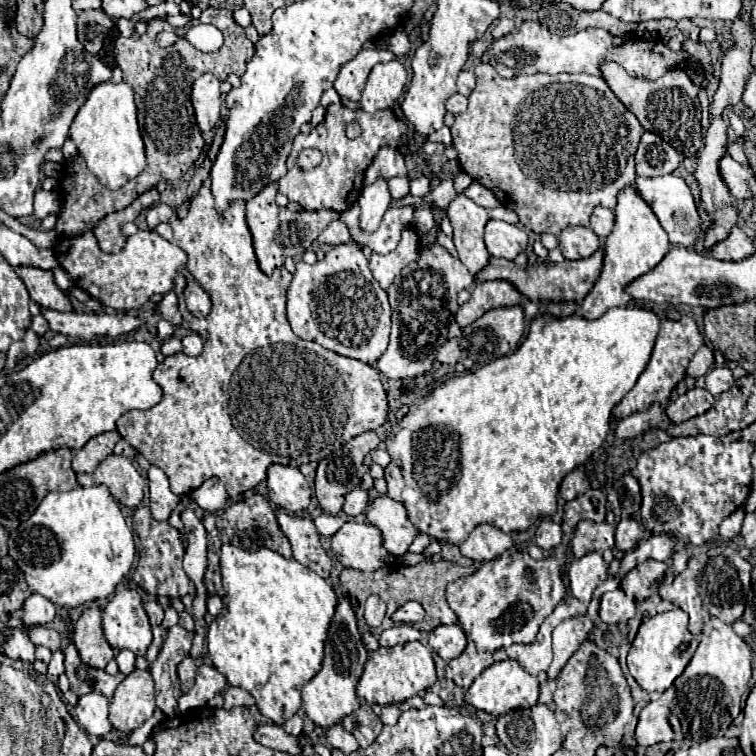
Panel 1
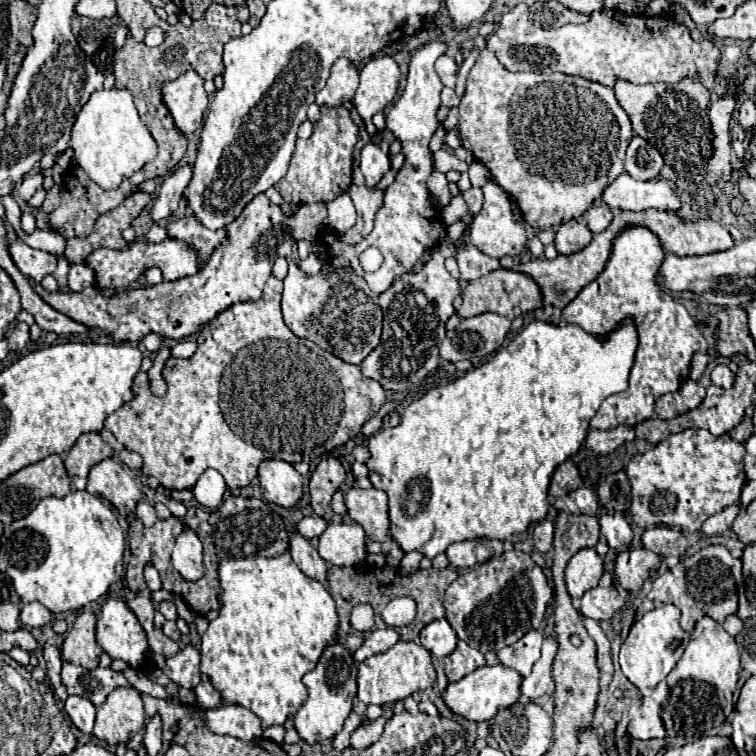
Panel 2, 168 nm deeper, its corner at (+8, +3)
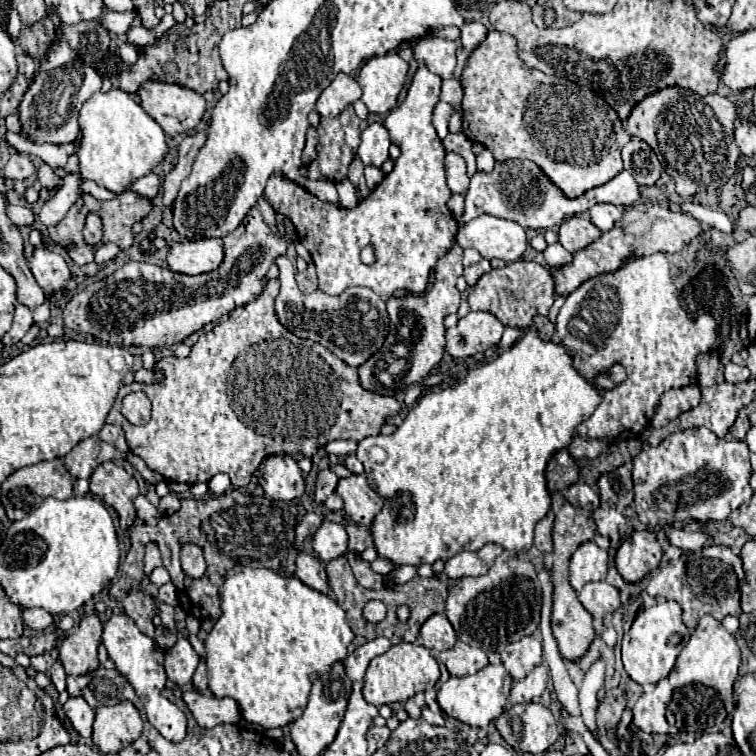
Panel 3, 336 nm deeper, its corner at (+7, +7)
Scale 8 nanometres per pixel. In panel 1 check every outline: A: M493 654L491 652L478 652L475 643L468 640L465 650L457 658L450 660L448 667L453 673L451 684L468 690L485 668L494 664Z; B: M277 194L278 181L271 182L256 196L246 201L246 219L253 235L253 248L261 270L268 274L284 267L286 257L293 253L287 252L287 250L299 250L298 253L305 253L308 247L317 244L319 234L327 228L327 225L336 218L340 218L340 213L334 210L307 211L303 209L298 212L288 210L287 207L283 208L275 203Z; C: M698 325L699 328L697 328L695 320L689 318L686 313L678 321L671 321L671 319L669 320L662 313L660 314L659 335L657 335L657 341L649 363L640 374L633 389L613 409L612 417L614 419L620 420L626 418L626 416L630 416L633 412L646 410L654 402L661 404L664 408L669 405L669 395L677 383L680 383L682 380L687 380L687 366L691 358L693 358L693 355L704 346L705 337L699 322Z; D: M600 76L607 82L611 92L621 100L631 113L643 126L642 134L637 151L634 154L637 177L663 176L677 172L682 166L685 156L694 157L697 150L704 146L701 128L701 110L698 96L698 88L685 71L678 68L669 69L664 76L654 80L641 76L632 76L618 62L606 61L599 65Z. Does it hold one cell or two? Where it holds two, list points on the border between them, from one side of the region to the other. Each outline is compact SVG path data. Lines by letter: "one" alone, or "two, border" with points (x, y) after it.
A: one
B: one
C: one
D: two, border (644, 130), (648, 129), (668, 141), (682, 157)

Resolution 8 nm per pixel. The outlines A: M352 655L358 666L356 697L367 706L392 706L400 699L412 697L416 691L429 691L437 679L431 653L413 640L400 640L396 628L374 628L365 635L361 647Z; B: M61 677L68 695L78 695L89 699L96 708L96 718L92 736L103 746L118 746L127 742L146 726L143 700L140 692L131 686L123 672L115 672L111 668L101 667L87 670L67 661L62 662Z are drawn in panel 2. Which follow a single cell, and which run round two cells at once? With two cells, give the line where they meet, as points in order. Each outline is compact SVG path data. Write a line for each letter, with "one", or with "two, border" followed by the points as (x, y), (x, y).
A: two, border (400, 640), (397, 640), (383, 652), (372, 654), (365, 658), (357, 665)
B: two, border (130, 687), (117, 686), (96, 708)

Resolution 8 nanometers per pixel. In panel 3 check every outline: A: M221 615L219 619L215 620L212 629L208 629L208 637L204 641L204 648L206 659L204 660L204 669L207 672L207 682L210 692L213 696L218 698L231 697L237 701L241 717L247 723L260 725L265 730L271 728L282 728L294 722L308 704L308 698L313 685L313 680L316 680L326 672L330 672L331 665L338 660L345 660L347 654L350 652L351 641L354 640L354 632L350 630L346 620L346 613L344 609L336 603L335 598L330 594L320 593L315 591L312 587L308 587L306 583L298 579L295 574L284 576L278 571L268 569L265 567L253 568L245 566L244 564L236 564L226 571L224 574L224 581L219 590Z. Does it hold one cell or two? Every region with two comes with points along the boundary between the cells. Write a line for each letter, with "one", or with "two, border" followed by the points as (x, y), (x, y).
A: one

